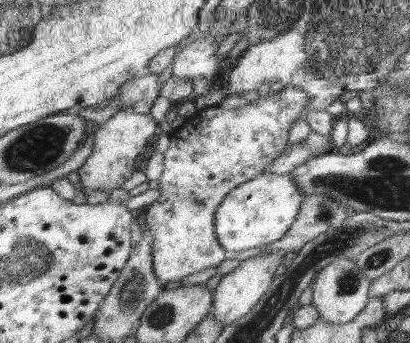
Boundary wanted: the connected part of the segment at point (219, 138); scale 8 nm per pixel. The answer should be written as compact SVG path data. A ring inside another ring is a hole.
M284 85L277 92L269 92L267 97L249 101L236 110L211 105L195 112L173 130L171 145L165 151L165 171L158 182L160 196L157 201L142 209L142 219L154 237L153 267L159 281L167 288L178 286L181 279L211 267L221 265L230 253L221 245L216 232L216 214L228 194L238 186L249 182L269 171L273 164L289 146L291 128L306 116L305 108L311 102L311 95L301 87Z

